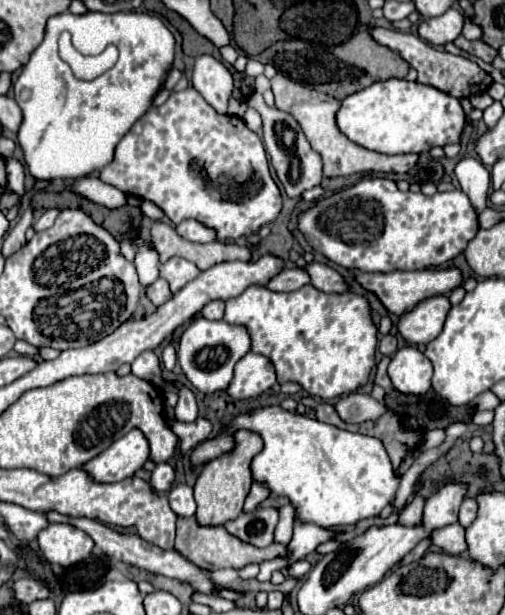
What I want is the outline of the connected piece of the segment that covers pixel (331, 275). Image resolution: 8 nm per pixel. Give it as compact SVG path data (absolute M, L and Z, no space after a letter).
M311 262L307 266L307 272L311 276L311 284L315 284L315 288L319 288L321 292L347 292L349 290L345 278L327 264Z

